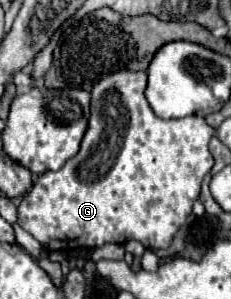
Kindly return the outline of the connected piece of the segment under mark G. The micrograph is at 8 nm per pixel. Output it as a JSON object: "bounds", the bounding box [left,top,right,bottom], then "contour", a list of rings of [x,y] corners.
{"bounds":[19,72,213,250],"contour":[[[113,72],[91,90],[91,120],[81,150],[59,170],[39,174],[19,204],[19,224],[47,250],[95,248],[105,242],[139,240],[147,250],[167,250],[175,232],[199,198],[201,180],[213,168],[209,140],[213,128],[203,116],[163,120],[153,114],[143,96],[145,72]]]}

